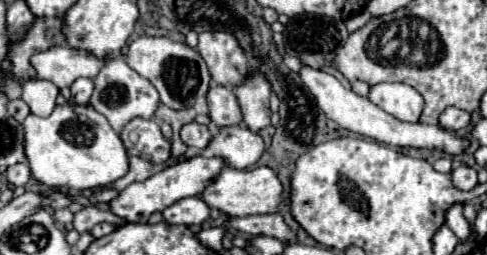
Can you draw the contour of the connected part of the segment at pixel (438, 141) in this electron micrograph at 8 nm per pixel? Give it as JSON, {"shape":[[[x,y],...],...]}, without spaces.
{"shape":[[[301,63],[301,71],[299,71],[299,77],[301,81],[305,83],[305,87],[311,91],[311,95],[315,97],[317,101],[317,107],[331,119],[335,121],[339,127],[351,131],[351,133],[357,133],[357,135],[363,135],[363,137],[369,137],[369,139],[375,139],[379,143],[387,143],[387,145],[395,145],[395,147],[421,147],[421,149],[429,149],[429,151],[435,151],[435,149],[441,149],[449,155],[459,155],[467,149],[467,139],[459,139],[453,131],[447,131],[447,129],[441,129],[439,125],[425,125],[425,123],[403,123],[395,117],[391,117],[389,113],[385,113],[383,109],[379,109],[377,105],[373,105],[369,99],[365,97],[359,97],[357,93],[353,93],[351,89],[345,89],[333,75],[325,73],[325,71],[319,71],[319,69],[313,69],[305,63]]]}

